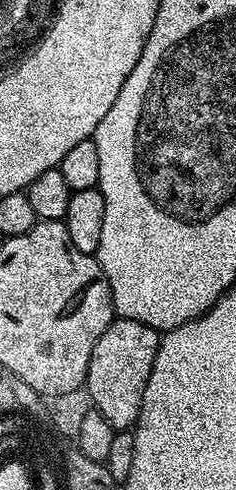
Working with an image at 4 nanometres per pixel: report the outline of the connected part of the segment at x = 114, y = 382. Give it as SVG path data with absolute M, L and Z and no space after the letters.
M117 317L107 331L99 335L99 343L95 343L95 351L91 351L84 388L89 389L92 408L111 423L114 431L129 431L136 426L143 391L147 387L147 379L151 379L151 367L160 342L158 330L126 317Z

